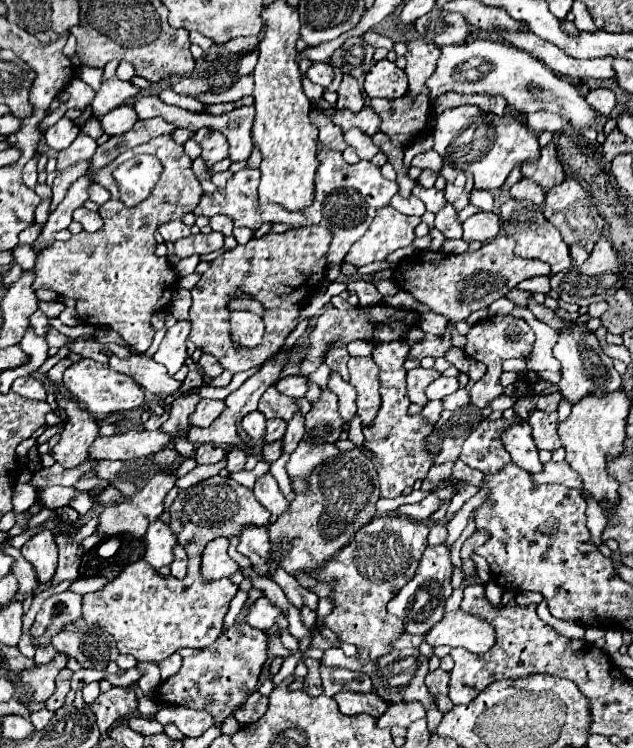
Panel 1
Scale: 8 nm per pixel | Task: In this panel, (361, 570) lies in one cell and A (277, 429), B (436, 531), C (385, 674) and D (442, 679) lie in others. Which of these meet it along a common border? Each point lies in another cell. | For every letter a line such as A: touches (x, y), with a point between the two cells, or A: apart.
A: apart
B: touches (427, 534)
C: touches (370, 656)
D: apart

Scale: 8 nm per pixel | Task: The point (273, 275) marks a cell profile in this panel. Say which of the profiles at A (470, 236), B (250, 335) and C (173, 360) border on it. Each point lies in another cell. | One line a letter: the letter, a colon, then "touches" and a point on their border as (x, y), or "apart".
A: apart
B: touches (241, 343)
C: touches (190, 328)

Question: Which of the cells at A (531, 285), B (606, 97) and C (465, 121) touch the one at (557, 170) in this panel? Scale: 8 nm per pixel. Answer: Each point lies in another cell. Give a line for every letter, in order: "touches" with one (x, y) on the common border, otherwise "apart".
A: apart
B: apart
C: touches (535, 159)

